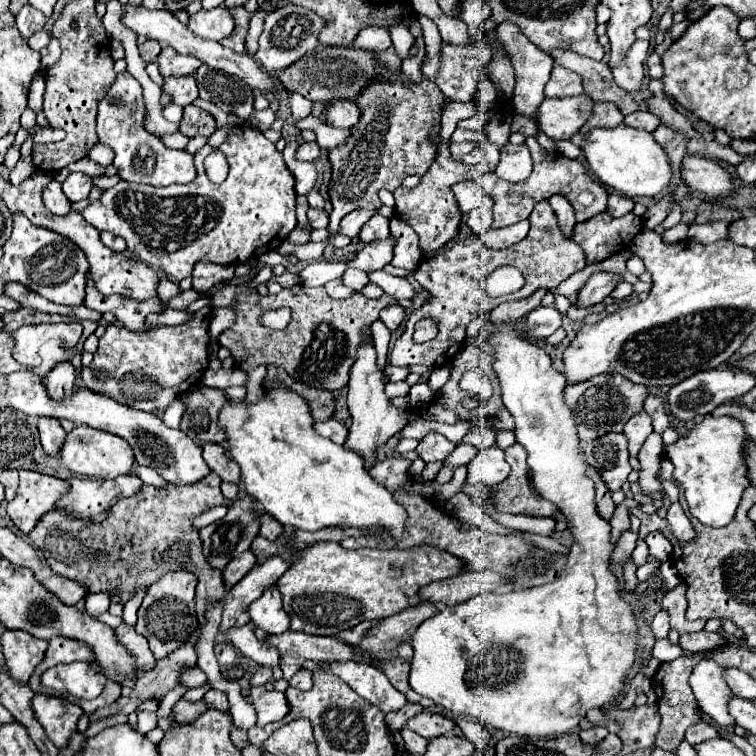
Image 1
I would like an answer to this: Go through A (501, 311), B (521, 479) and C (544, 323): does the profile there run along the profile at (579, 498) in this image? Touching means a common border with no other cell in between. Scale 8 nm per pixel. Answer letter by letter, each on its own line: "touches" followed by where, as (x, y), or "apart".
A: touches (503, 322)
B: touches (531, 477)
C: touches (529, 335)

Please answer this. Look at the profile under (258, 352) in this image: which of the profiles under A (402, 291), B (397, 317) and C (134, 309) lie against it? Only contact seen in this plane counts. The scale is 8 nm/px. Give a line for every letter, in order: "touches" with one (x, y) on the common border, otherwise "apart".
A: touches (392, 297)
B: touches (386, 308)
C: apart

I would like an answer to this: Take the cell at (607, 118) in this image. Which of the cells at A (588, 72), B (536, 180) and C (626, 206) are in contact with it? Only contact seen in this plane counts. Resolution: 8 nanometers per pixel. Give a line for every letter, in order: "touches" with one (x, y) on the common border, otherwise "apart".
A: touches (612, 103)
B: apart
C: apart

